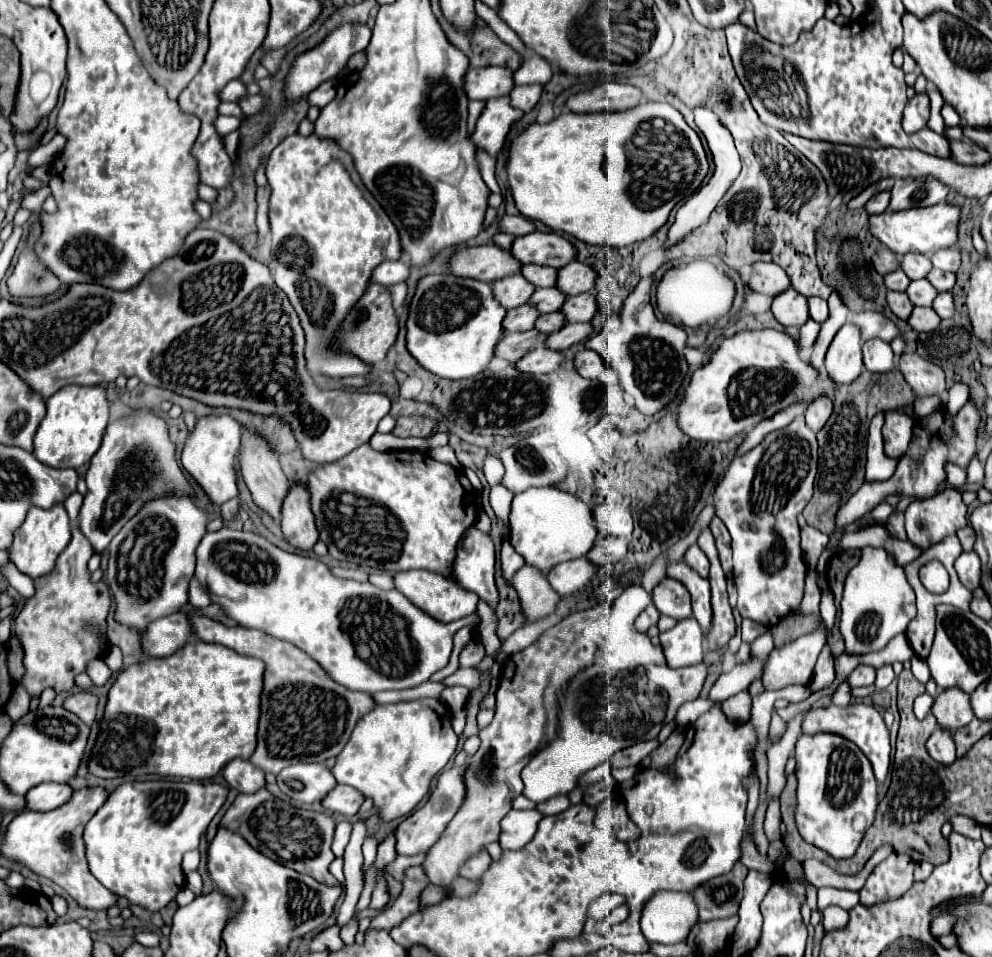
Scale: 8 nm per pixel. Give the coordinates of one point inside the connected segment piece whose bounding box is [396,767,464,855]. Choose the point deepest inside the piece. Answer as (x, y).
(422, 828)

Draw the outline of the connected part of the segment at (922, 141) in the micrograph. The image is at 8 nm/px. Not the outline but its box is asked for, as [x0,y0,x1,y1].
[910,127,950,157]

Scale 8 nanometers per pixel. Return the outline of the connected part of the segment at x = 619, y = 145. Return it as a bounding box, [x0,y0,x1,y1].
[508,103,708,249]

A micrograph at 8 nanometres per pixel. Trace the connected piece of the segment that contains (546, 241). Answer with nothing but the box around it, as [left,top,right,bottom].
[512,231,576,269]

